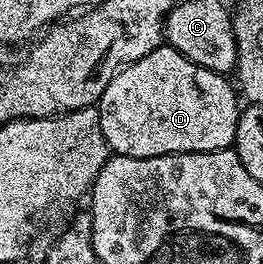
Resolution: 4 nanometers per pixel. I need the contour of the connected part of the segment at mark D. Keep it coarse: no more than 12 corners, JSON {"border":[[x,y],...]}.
{"border":[[172,46],[99,97],[108,151],[228,149],[241,105]]}

